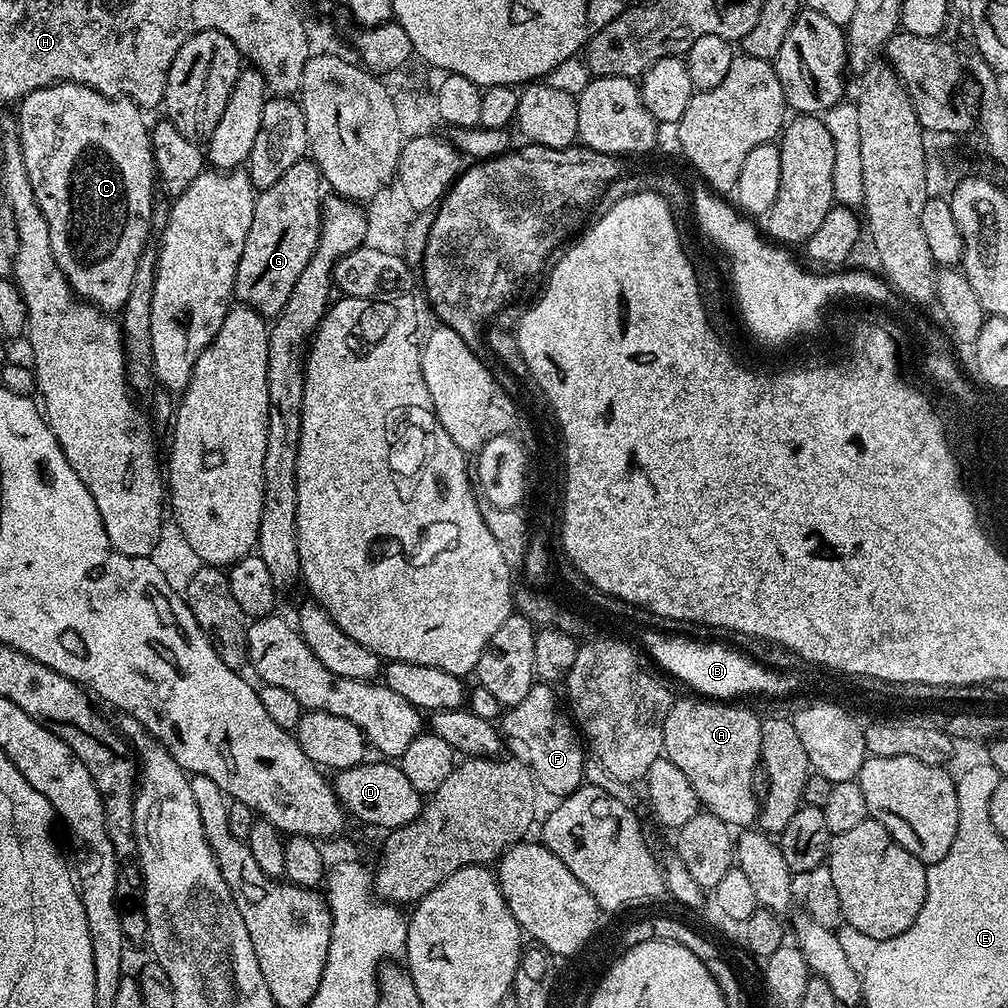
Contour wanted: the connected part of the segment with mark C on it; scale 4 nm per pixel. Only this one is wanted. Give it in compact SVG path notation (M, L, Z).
M63 80L60 84L51 84L42 90L34 90L19 101L18 108L20 108L18 123L22 158L26 162L26 174L34 190L34 198L46 218L46 226L50 234L50 250L64 277L68 279L68 284L80 299L95 304L97 308L109 314L119 313L124 307L126 298L130 298L130 285L134 282L134 270L138 270L140 255L150 244L148 231L152 228L152 187L157 187L158 177L156 163L152 161L152 134L149 121L144 121L145 113L133 100L104 96L90 86L75 84L69 80Z

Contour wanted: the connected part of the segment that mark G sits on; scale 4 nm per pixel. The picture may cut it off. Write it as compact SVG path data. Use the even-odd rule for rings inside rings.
M305 158L294 162L274 186L263 189L256 197L254 218L242 258L238 262L235 299L246 304L265 318L275 318L286 306L294 282L298 282L306 262L316 253L320 237L320 205L322 203L322 177L315 160Z

